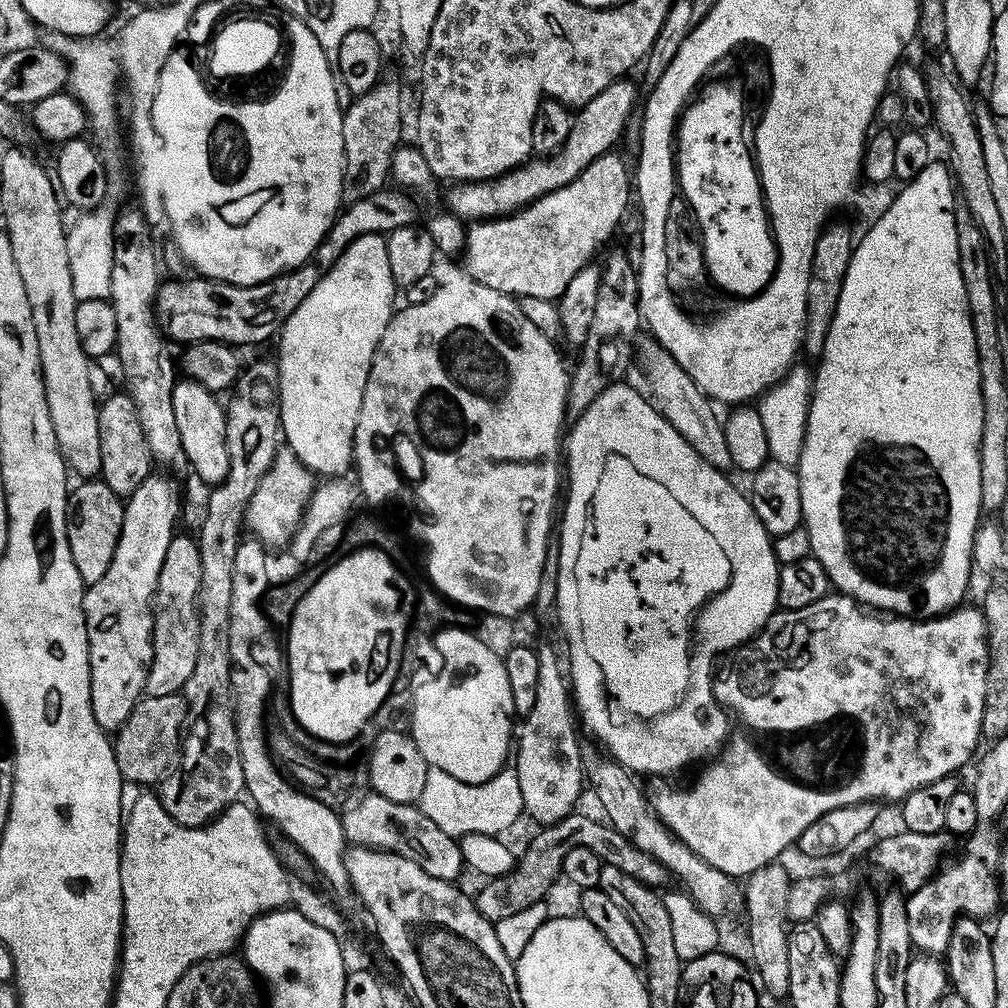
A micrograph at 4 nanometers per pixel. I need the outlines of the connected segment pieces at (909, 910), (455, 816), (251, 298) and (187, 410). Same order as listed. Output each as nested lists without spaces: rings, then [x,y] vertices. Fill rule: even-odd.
[[[983,830],[971,833],[969,840],[972,841],[968,844],[968,853],[961,860],[954,861],[945,872],[937,871],[931,880],[907,897],[906,914],[910,922],[912,947],[921,953],[947,953],[955,920],[960,919],[962,914],[973,918],[991,917],[1001,903],[998,875],[1001,841],[996,841],[990,833]]]
[[[512,766],[501,768],[497,776],[491,776],[481,784],[467,784],[446,774],[446,770],[429,767],[418,807],[430,822],[434,822],[434,826],[438,826],[438,830],[446,830],[446,834],[453,838],[466,834],[500,836],[524,812],[518,774]]]
[[[309,262],[295,272],[283,272],[254,286],[227,284],[221,280],[195,278],[183,284],[165,279],[156,291],[156,323],[169,341],[181,340],[181,345],[197,340],[213,340],[223,344],[264,344],[275,337],[284,323],[302,306],[302,301],[318,286],[322,268]]]
[[[195,378],[177,379],[174,386],[174,418],[178,421],[178,434],[182,438],[182,450],[187,467],[196,471],[196,476],[207,486],[221,484],[230,474],[230,450],[226,450],[226,408],[219,404],[217,393],[211,392],[205,384]]]

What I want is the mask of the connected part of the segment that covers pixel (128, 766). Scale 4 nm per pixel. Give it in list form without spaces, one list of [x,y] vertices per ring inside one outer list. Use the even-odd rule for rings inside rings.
[[[145,695],[140,699],[134,706],[134,710],[130,710],[130,718],[126,718],[126,722],[114,736],[120,777],[129,784],[159,785],[177,763],[187,716],[188,705],[184,703],[183,695]]]

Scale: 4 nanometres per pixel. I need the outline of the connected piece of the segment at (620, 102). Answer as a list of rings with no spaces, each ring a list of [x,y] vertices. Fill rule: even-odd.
[[[621,78],[614,81],[602,94],[594,94],[588,104],[583,105],[575,113],[570,130],[570,138],[566,138],[566,146],[555,152],[550,158],[532,158],[513,168],[512,171],[495,176],[492,180],[469,180],[457,183],[448,192],[447,211],[464,222],[479,222],[498,216],[511,216],[538,198],[574,182],[594,158],[613,151],[616,143],[621,143],[624,127],[638,102],[638,84],[635,79]]]

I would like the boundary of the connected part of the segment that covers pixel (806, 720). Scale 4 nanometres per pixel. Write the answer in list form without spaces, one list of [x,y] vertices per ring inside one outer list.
[[[827,594],[805,608],[773,612],[767,624],[756,633],[754,644],[735,649],[729,655],[732,657],[717,672],[715,669],[711,686],[716,703],[737,712],[728,743],[723,745],[711,763],[704,766],[709,768],[702,769],[700,777],[689,788],[671,788],[668,784],[660,784],[652,794],[650,792],[650,805],[657,818],[683,844],[690,846],[690,850],[694,850],[698,858],[722,870],[727,876],[747,878],[754,870],[773,863],[783,848],[788,848],[791,844],[793,847],[799,841],[802,830],[806,830],[810,822],[830,810],[851,804],[881,802],[880,800],[900,802],[919,787],[958,773],[956,771],[971,758],[976,743],[981,743],[982,740],[980,727],[982,706],[986,698],[988,665],[988,627],[984,621],[984,613],[979,607],[968,607],[953,608],[945,615],[931,618],[885,618],[883,615],[873,614],[848,596]]]

